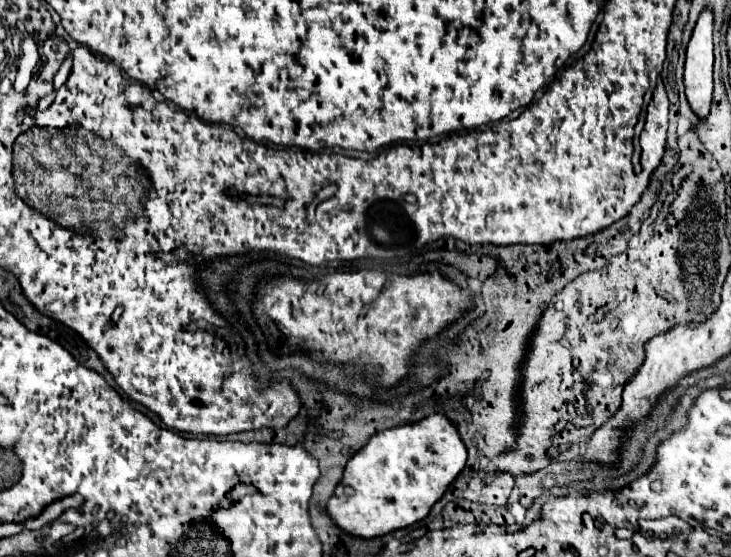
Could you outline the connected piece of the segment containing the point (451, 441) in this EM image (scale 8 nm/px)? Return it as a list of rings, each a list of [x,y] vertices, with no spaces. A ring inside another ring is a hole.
[[[442,414],[378,432],[346,464],[344,476],[334,490],[336,498],[326,504],[328,516],[344,532],[366,540],[412,526],[428,516],[464,464],[466,446],[456,426]],[[344,488],[352,488],[352,494],[346,494]]]

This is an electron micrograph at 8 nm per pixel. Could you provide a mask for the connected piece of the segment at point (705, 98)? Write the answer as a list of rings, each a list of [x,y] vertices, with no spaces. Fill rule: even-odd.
[[[704,10],[698,18],[698,24],[692,32],[692,38],[686,48],[684,64],[684,86],[686,100],[692,112],[704,120],[712,106],[712,12]]]

